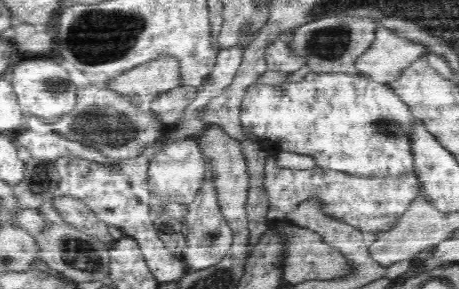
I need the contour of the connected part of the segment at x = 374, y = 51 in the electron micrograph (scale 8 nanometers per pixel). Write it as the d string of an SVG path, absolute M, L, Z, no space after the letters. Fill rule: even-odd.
M378 26L373 44L357 58L356 68L361 75L368 75L373 81L388 85L425 52L427 48L418 42Z

